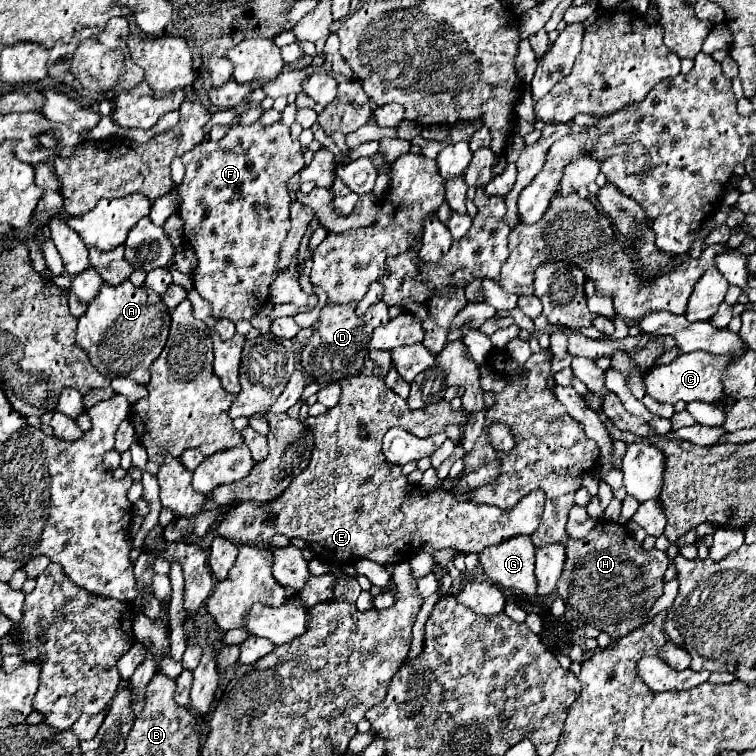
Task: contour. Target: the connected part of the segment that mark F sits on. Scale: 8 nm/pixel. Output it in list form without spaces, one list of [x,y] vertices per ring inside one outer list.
[[[274,122],[272,126],[262,126],[262,124],[252,124],[252,126],[234,126],[226,132],[224,138],[220,140],[204,140],[200,142],[196,148],[192,148],[190,152],[186,152],[182,156],[182,162],[186,166],[186,174],[184,174],[184,180],[182,184],[178,186],[178,196],[180,196],[180,206],[178,206],[178,216],[184,220],[184,244],[188,244],[194,254],[196,254],[196,268],[192,272],[192,282],[194,282],[194,288],[198,290],[198,294],[208,300],[212,304],[212,318],[228,318],[232,322],[240,322],[240,320],[252,320],[268,302],[268,296],[270,296],[270,284],[274,282],[278,270],[278,260],[280,260],[280,246],[288,234],[288,228],[290,228],[290,204],[292,204],[292,198],[288,196],[286,192],[286,182],[290,176],[294,176],[298,170],[304,168],[304,158],[300,156],[300,142],[298,140],[292,140],[290,138],[290,128],[286,128],[284,124],[280,122]]]

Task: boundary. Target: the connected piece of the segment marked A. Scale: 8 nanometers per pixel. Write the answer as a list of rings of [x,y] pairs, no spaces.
[[[130,280],[118,286],[102,284],[96,298],[88,302],[86,314],[78,320],[76,342],[88,354],[90,364],[108,378],[132,378],[138,384],[150,380],[148,368],[160,356],[170,330],[170,314],[158,294],[136,288]]]

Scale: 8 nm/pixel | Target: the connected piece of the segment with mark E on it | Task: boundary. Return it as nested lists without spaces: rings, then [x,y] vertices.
[[[374,374],[352,376],[348,380],[342,380],[340,387],[340,402],[334,408],[330,408],[324,416],[308,418],[308,428],[316,436],[308,468],[294,476],[290,486],[276,500],[270,500],[268,504],[240,502],[232,510],[228,510],[216,528],[218,536],[224,536],[238,546],[270,542],[272,536],[284,534],[288,538],[304,540],[318,560],[324,560],[330,566],[348,566],[360,558],[370,558],[378,564],[396,564],[412,558],[424,542],[430,542],[436,550],[452,546],[454,550],[464,554],[480,554],[486,546],[500,544],[512,536],[534,534],[544,510],[544,492],[540,490],[524,496],[524,500],[520,500],[514,508],[500,510],[496,506],[460,502],[450,492],[424,492],[414,484],[410,486],[406,476],[400,472],[400,466],[392,466],[384,460],[380,440],[392,426],[400,426],[418,438],[426,438],[444,432],[452,424],[464,426],[468,422],[468,414],[464,414],[462,410],[452,410],[448,400],[440,400],[436,404],[428,404],[426,408],[410,412],[408,402],[394,394],[384,384],[384,380]]]

